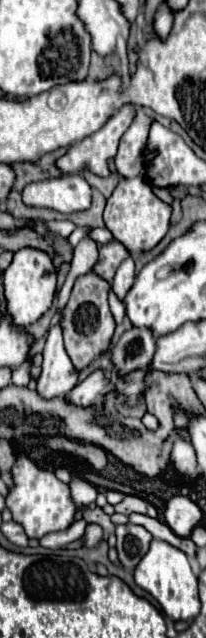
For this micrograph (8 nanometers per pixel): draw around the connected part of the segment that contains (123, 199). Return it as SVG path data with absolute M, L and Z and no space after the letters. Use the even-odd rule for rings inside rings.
M137 176L137 178L123 178L119 182L119 186L113 190L111 198L107 200L105 214L103 214L105 226L109 228L113 238L119 240L121 244L125 244L131 254L147 252L153 246L157 246L159 240L167 234L169 216L171 216L171 206L161 202L153 194L151 186L147 186L147 182L141 176Z

